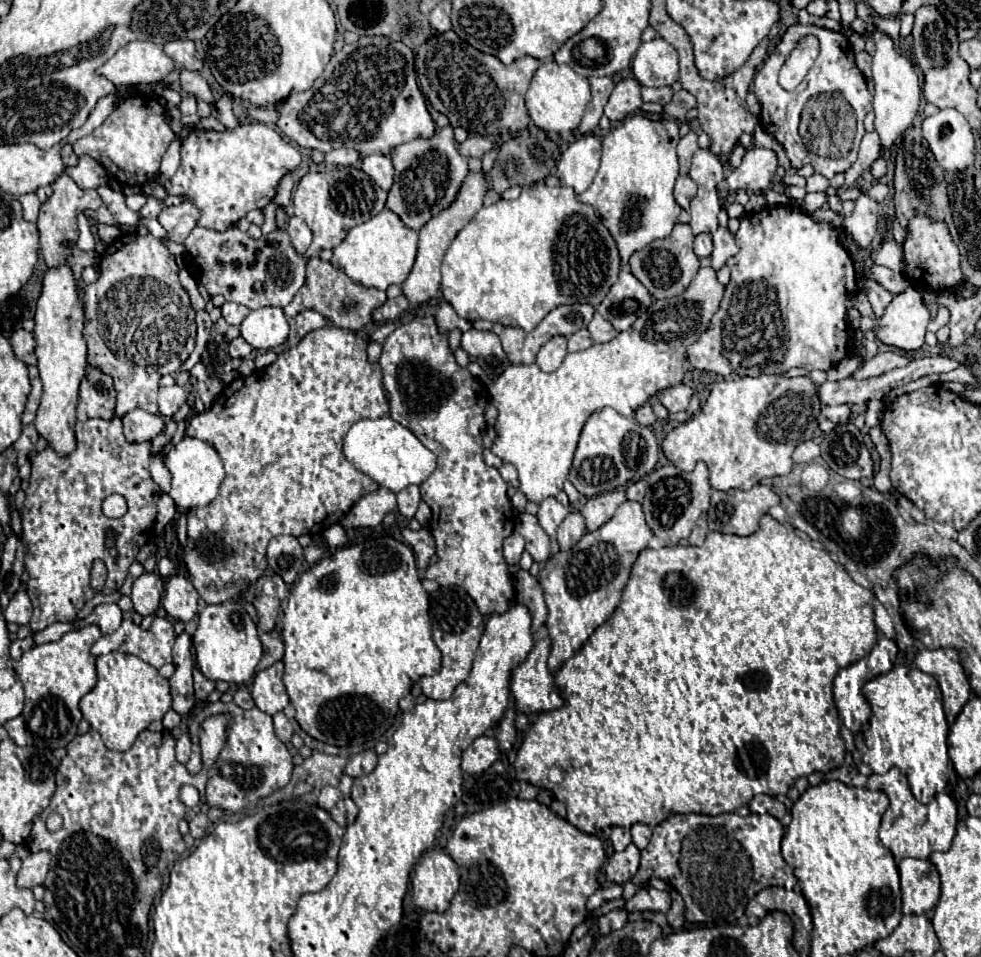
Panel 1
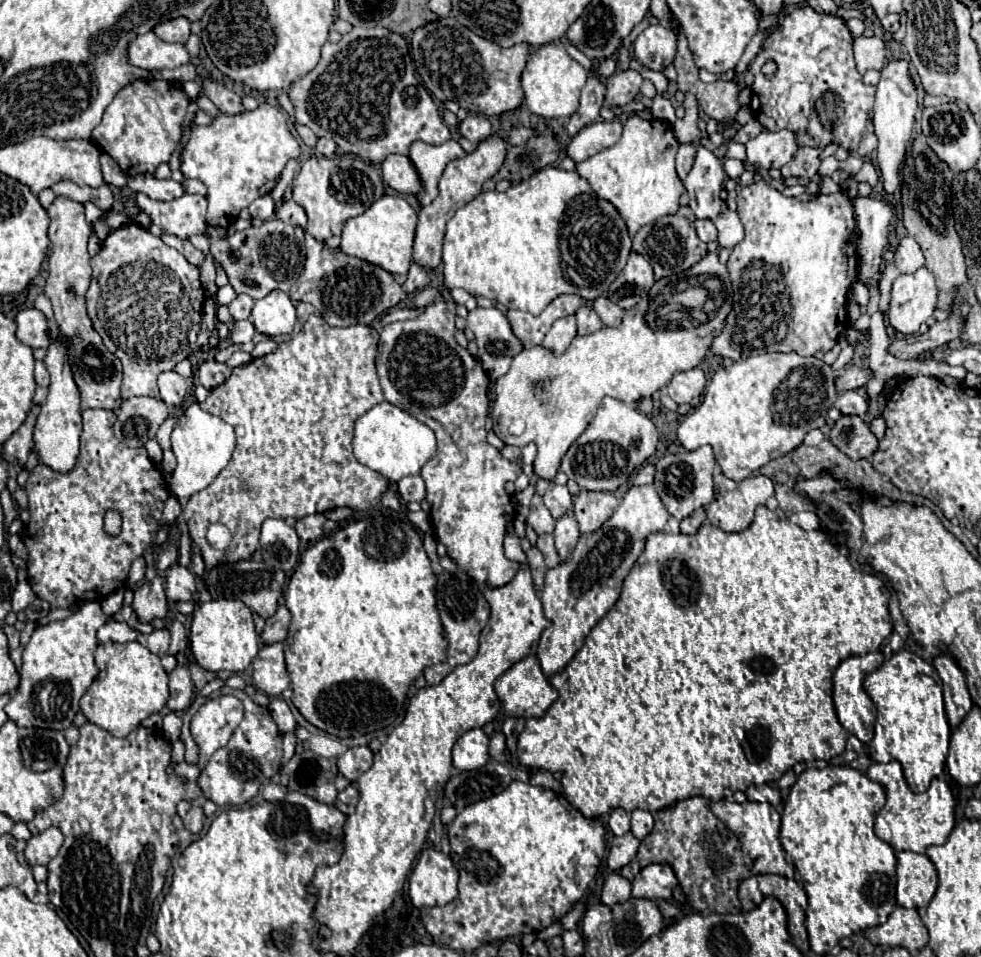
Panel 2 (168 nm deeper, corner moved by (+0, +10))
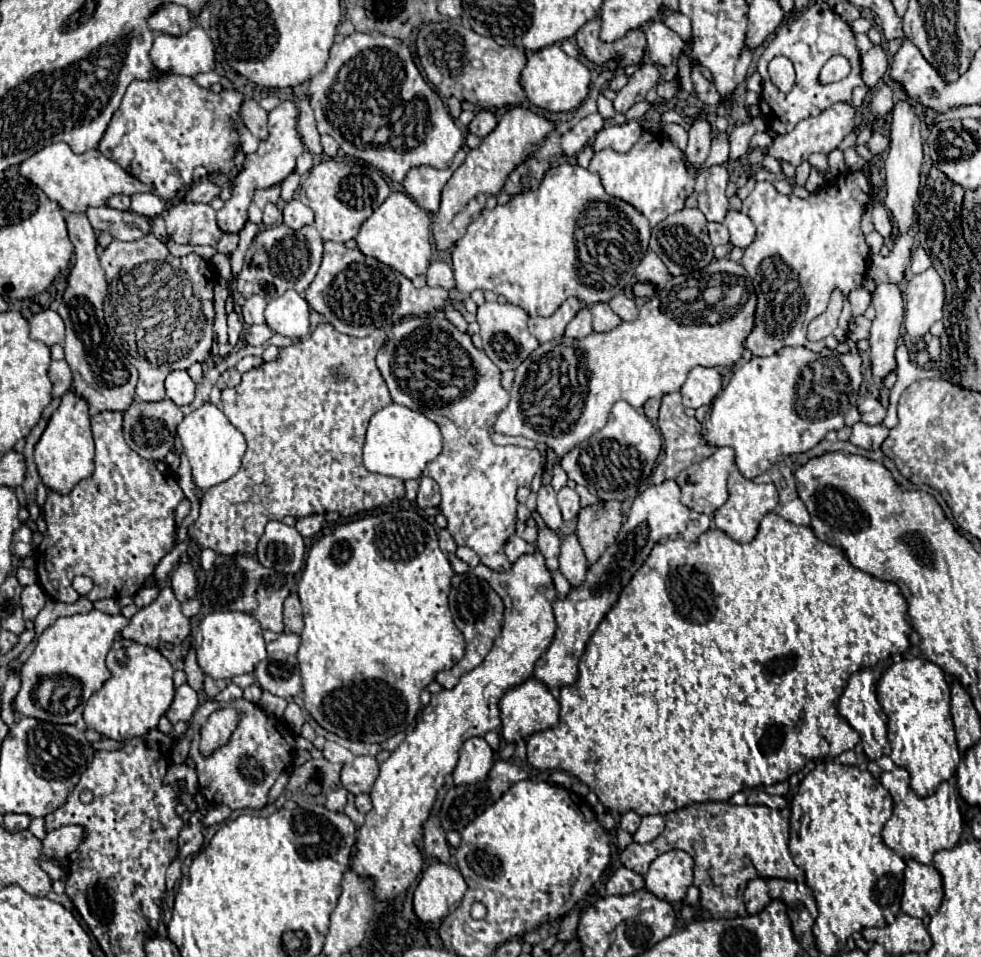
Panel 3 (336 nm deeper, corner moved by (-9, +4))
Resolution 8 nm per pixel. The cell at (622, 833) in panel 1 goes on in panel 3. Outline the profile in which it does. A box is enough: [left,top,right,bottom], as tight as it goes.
[620,811,640,835]

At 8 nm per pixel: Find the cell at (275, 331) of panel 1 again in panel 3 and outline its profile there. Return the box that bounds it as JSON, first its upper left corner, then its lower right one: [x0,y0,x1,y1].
[266,291,310,337]

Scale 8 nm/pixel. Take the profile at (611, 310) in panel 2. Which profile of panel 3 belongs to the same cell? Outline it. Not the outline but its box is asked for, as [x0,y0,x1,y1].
[610,295,638,321]

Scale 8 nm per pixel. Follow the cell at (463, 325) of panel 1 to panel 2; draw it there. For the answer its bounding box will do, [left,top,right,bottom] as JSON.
[451,289,477,311]

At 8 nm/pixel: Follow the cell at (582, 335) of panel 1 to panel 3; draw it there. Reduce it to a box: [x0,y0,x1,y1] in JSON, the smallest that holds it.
[590,303,622,333]

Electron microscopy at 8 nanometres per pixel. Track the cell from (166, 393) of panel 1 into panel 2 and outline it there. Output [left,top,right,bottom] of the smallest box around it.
[157,371,187,407]

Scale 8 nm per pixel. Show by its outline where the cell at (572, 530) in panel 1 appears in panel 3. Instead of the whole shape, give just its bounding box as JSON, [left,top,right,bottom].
[560,535,588,587]

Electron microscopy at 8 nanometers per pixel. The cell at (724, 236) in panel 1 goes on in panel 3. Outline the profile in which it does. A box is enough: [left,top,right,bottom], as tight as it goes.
[724,209,756,249]

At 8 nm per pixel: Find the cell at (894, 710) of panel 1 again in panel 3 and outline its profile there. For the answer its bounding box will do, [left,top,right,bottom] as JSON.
[878,657,960,797]

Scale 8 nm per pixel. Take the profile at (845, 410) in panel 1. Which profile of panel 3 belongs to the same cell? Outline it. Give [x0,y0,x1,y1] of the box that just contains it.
[858,385,886,425]

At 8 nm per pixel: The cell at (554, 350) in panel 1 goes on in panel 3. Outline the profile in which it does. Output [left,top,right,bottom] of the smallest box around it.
[566,307,594,339]

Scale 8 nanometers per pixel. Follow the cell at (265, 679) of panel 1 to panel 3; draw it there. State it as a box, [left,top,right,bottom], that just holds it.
[254,633,302,699]

